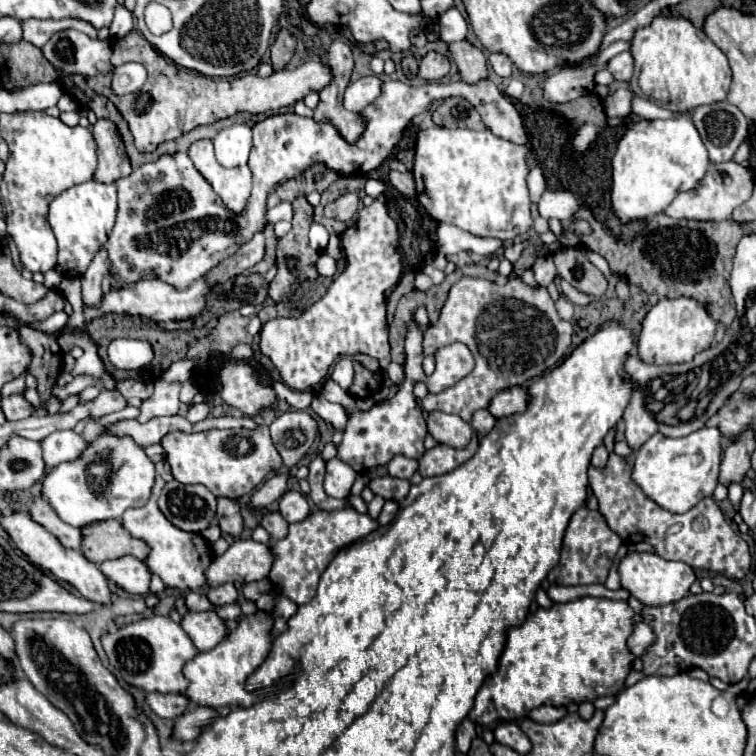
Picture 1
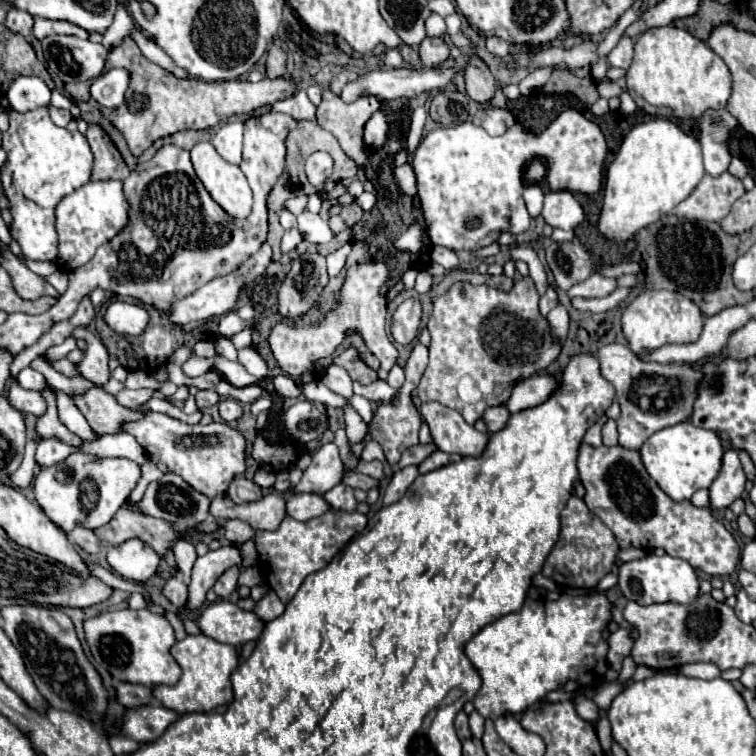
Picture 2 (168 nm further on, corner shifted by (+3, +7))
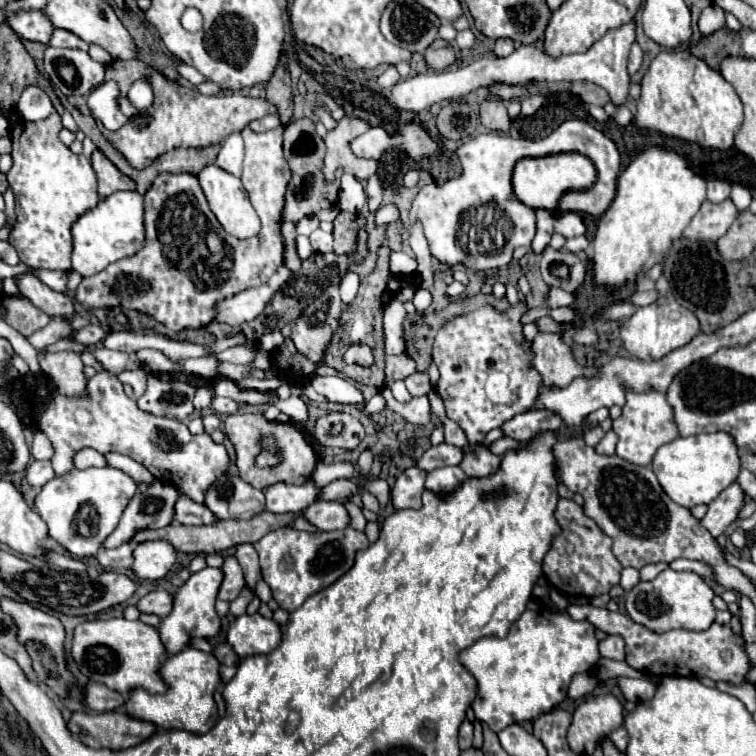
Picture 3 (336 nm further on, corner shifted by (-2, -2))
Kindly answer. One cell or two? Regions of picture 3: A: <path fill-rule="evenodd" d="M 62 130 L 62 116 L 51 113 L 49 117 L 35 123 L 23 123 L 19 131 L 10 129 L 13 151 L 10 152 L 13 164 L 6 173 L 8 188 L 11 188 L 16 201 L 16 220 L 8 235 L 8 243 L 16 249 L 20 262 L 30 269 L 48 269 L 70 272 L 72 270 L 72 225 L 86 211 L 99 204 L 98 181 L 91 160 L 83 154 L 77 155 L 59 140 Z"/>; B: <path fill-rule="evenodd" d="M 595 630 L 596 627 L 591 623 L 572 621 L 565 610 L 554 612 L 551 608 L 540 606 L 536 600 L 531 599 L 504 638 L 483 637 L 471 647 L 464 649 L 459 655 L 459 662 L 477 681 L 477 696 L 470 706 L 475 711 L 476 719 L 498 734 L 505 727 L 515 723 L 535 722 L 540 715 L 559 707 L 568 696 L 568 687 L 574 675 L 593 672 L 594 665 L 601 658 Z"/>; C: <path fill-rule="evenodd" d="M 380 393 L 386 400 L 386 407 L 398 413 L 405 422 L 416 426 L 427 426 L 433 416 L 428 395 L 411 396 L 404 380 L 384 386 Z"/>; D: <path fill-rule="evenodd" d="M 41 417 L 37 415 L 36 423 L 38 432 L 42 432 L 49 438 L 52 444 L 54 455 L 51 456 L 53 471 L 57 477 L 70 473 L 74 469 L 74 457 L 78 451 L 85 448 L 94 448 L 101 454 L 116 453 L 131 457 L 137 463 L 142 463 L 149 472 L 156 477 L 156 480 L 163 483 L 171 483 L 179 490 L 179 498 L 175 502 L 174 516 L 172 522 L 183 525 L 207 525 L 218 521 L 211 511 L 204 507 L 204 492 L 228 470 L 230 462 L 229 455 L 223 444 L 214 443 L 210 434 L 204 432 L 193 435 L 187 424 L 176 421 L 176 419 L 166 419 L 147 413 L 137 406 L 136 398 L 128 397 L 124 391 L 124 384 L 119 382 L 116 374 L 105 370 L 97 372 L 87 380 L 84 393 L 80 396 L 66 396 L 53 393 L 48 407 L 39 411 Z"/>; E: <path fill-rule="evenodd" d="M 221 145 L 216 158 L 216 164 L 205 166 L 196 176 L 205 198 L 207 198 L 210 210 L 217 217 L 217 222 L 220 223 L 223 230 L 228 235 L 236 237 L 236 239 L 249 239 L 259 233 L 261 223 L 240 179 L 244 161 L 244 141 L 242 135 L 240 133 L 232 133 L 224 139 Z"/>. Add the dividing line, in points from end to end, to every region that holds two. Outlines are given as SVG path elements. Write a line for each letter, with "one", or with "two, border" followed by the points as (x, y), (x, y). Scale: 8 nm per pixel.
A: one
B: one
C: two, border (388, 386), (392, 395), (401, 403), (406, 403), (412, 396)
D: two, border (179, 491), (191, 498), (202, 504)
E: two, border (215, 165), (220, 166), (228, 173), (234, 174), (239, 178)

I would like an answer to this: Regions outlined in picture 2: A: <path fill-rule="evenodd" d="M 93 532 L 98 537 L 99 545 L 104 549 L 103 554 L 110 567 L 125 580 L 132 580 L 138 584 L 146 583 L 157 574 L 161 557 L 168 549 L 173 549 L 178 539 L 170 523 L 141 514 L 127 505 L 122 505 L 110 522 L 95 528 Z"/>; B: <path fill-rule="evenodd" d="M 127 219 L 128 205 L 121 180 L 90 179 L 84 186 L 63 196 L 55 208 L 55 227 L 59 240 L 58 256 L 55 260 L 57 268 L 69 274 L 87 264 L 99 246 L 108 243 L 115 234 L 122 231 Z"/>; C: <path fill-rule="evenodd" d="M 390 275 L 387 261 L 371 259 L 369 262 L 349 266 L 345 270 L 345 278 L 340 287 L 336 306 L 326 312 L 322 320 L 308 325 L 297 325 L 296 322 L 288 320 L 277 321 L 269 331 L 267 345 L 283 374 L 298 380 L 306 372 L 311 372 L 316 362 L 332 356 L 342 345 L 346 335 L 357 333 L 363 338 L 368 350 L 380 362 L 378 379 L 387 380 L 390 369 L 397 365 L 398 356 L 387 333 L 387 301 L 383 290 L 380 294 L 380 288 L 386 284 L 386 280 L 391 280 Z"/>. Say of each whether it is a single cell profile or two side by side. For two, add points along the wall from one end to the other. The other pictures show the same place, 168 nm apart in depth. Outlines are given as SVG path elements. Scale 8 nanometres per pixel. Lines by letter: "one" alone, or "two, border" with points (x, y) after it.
A: two, border (104, 550), (111, 545), (118, 545), (122, 541), (136, 537), (147, 544), (160, 557)
B: one
C: one

